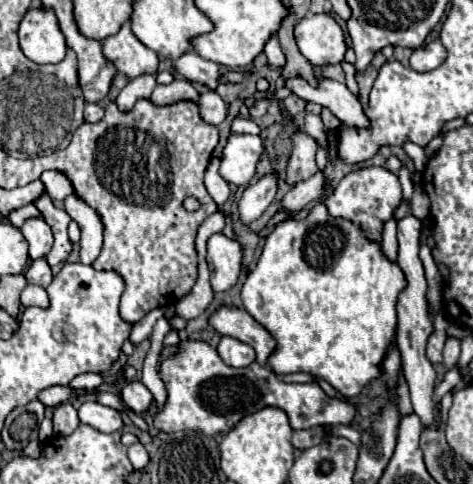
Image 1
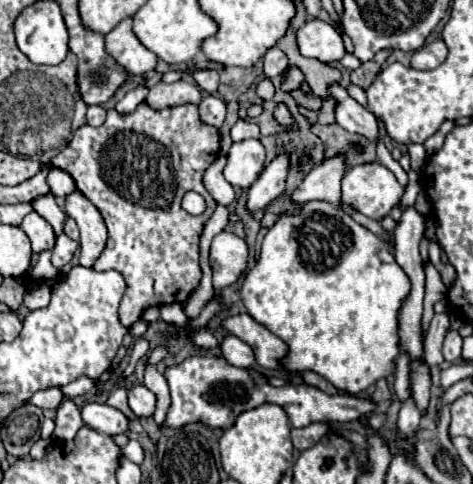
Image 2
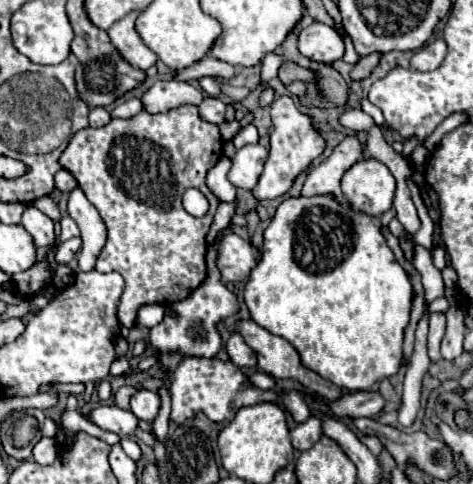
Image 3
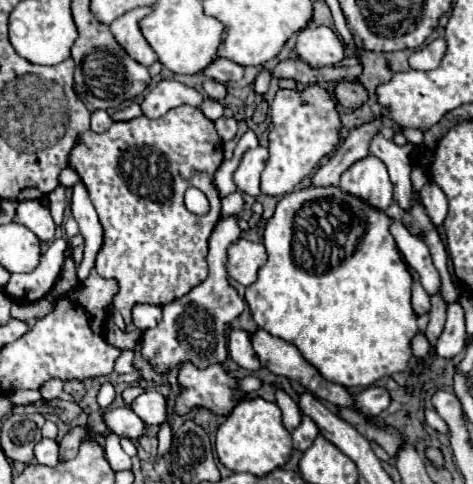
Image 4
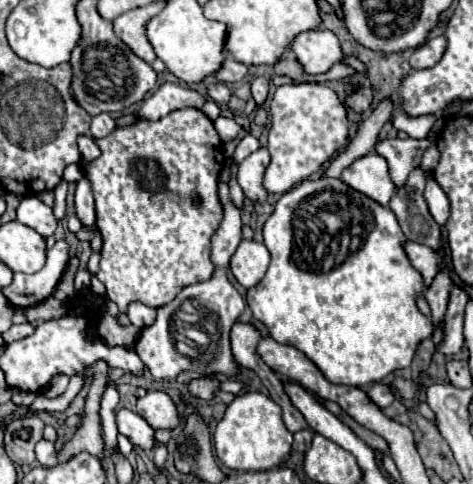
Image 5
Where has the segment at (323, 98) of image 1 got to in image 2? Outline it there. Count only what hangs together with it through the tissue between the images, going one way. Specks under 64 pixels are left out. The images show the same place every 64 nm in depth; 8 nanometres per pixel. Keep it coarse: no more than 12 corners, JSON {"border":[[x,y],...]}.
{"border":[[330,88],[336,122],[348,132],[378,140],[376,116],[352,100],[346,88]]}

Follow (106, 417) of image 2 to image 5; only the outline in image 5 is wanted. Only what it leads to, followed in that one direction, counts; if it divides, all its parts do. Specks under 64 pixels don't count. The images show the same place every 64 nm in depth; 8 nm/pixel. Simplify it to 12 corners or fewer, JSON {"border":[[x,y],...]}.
{"border":[[136,412],[116,414],[118,432],[134,446],[156,446],[154,428]]}

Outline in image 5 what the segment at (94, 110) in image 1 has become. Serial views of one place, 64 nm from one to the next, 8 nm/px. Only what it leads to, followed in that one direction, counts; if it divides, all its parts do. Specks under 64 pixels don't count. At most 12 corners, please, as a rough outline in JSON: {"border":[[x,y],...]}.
{"border":[[98,114],[92,118],[90,134],[104,138],[116,122],[110,114]]}

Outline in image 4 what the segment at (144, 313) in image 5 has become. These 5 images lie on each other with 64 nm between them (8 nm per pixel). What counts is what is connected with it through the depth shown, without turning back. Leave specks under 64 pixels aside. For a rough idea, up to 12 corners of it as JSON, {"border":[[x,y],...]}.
{"border":[[148,304],[132,308],[132,324],[138,330],[160,322],[160,308]]}

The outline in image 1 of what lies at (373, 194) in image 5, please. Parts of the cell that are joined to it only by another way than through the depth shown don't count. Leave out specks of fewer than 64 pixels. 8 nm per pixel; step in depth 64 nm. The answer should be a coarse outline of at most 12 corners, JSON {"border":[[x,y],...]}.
{"border":[[388,168],[352,170],[324,200],[380,242],[402,200]]}

